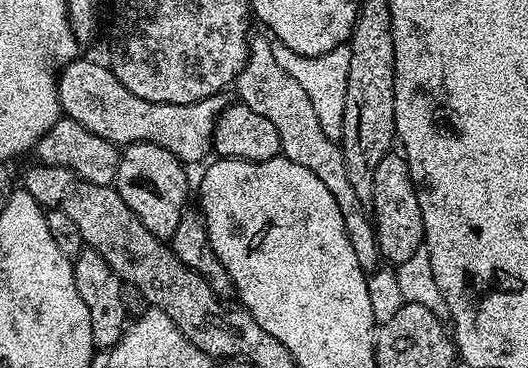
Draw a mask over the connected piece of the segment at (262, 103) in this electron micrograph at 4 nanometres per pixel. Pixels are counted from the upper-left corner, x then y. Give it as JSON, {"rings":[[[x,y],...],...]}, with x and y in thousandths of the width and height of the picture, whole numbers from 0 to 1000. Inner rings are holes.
{"rings":[[[481,101],[472,117],[472,158],[445,226],[445,247],[456,264],[451,266],[455,285],[475,293],[475,304],[491,304],[491,315],[506,315],[506,326],[513,326],[528,359],[532,418],[581,457],[581,467],[597,467],[597,478],[612,489],[627,533],[634,533],[642,576],[650,576],[650,620],[657,630],[657,652],[665,652],[672,698],[688,731],[706,739],[714,712],[723,709],[714,633],[706,628],[706,595],[695,579],[693,552],[684,549],[680,533],[672,533],[672,511],[665,511],[644,394],[612,359],[597,318],[597,293],[589,293],[589,272],[581,272],[581,250],[574,250],[574,239],[566,239],[566,226],[551,217],[544,196],[536,196],[532,177],[521,166],[517,114],[502,103]]]}

